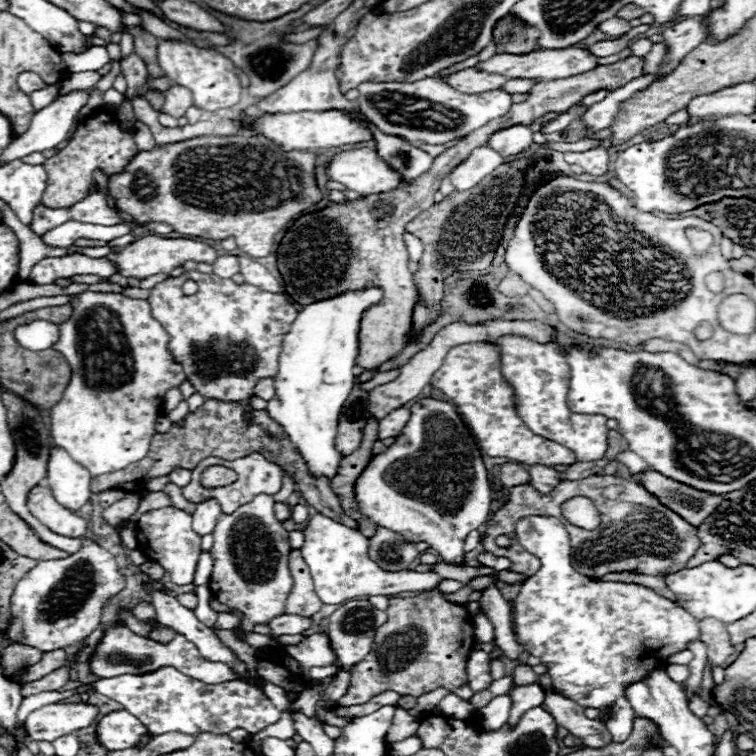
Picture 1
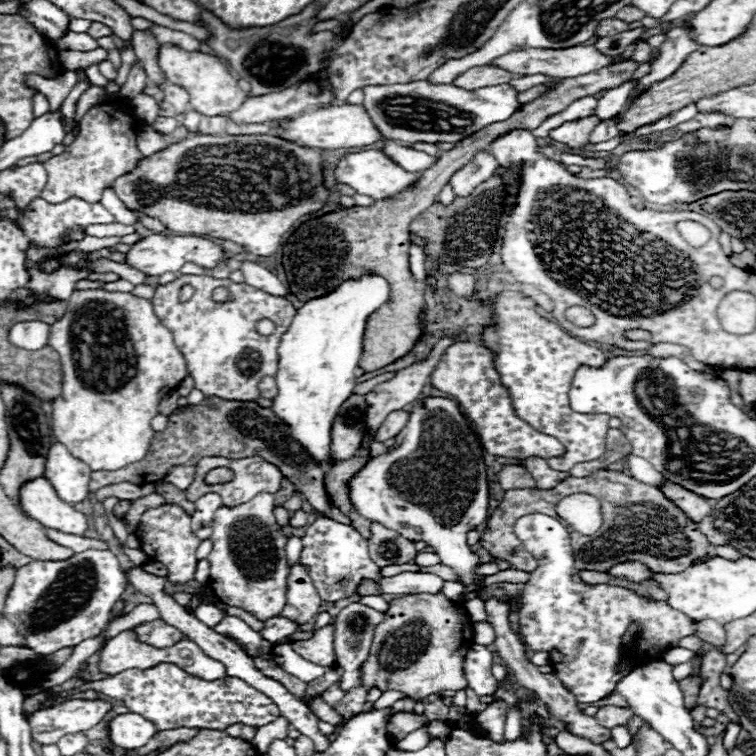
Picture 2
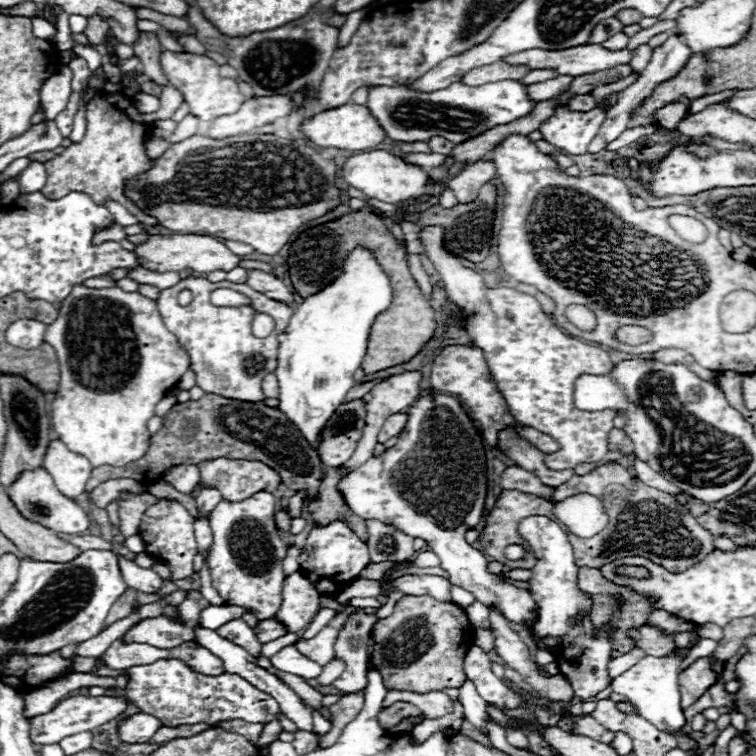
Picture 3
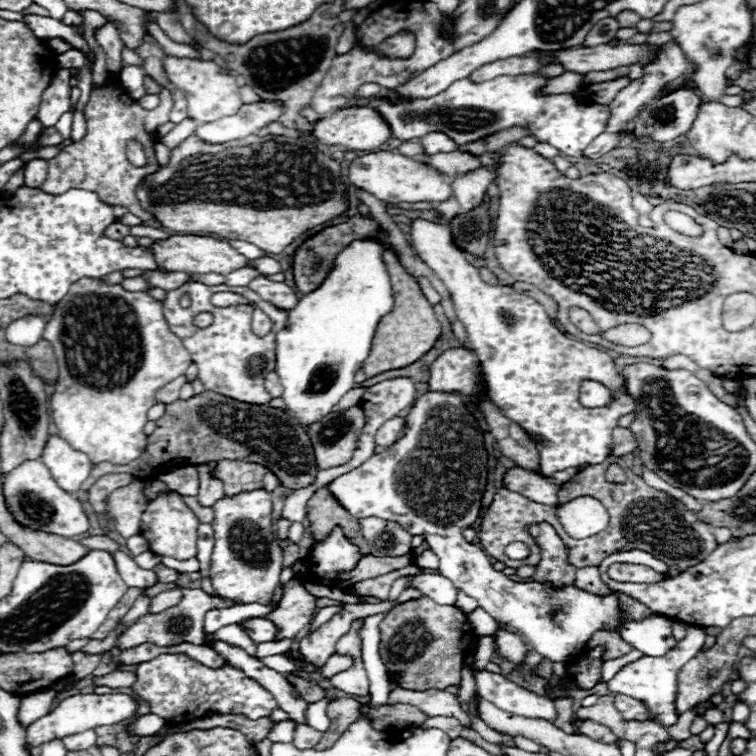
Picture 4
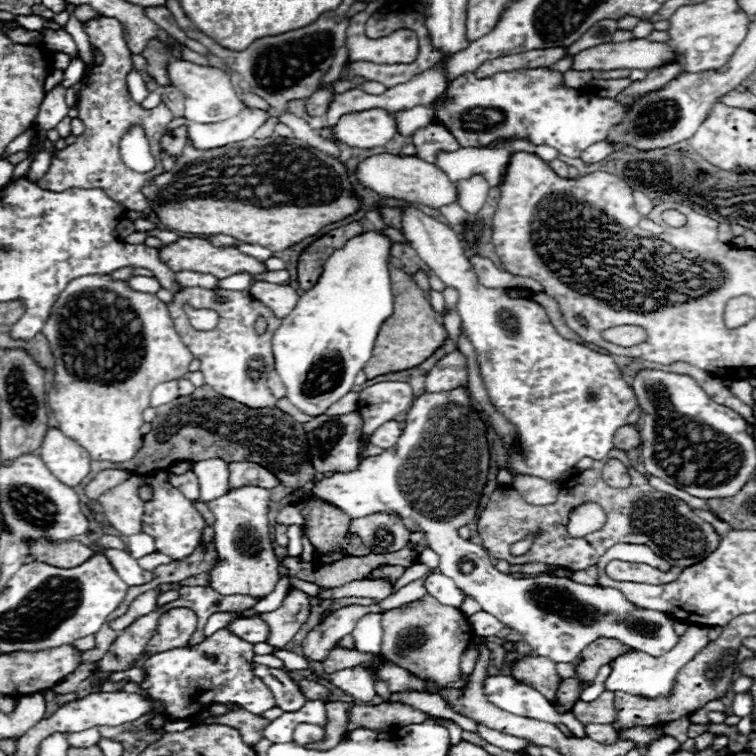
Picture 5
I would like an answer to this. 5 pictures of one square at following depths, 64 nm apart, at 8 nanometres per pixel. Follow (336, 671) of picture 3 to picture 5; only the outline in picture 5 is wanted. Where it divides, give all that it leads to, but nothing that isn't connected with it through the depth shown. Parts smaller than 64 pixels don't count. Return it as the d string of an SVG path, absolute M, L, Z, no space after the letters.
M340 642L330 650L328 658L324 660L324 672L332 674L336 670L344 670L344 668L354 668L354 666L362 666L362 668L370 668L372 662L372 654L364 654L356 648L342 648Z

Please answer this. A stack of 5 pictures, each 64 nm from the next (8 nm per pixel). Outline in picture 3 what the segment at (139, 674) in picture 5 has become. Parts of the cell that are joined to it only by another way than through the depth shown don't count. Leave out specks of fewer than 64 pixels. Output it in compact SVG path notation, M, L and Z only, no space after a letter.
M68 674L58 682L50 682L44 690L34 690L24 696L24 718L34 718L38 714L50 712L68 692L82 686L104 686L104 688L124 688L128 684L128 676L94 676L94 674Z

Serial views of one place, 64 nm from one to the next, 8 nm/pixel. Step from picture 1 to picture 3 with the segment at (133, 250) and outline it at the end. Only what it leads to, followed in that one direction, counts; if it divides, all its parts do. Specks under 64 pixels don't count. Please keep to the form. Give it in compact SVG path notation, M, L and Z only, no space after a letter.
M172 234L172 236L150 236L150 240L146 244L136 246L134 250L140 258L140 262L144 262L142 268L154 270L154 272L182 272L186 268L200 272L200 274L208 274L214 270L224 270L230 272L240 264L240 256L236 256L234 252L230 252L220 240L212 238L212 236L200 236L200 234Z

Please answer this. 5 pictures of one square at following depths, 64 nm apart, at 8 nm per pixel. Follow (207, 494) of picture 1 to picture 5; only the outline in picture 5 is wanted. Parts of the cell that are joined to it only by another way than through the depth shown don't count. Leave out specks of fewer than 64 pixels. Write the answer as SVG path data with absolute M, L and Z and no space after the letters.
M232 462L230 464L230 490L240 486L262 486L262 488L274 488L278 486L278 478L274 474L268 474L262 466L256 466L254 462Z

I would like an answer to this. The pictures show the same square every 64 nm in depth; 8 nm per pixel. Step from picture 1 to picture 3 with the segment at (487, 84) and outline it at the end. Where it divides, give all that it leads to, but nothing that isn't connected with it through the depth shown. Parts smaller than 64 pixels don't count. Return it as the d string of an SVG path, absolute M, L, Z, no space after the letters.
M494 62L488 66L480 66L476 70L470 70L462 82L468 82L468 86L482 86L486 82L496 80L520 80L530 72L528 66L512 66L506 62Z

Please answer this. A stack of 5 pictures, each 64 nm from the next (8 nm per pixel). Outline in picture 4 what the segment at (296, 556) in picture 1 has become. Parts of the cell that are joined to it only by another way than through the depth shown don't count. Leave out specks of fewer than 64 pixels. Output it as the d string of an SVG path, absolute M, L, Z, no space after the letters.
M292 578L284 588L280 606L274 612L266 614L264 618L276 626L274 640L284 640L294 638L306 624L310 624L314 612L316 612L316 598L302 588L298 578Z

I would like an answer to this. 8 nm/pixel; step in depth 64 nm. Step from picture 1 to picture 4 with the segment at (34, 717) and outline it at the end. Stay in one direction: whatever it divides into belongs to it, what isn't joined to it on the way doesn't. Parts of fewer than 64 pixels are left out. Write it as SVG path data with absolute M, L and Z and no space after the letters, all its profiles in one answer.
M78 694L62 700L50 714L42 716L38 722L28 726L26 730L26 748L32 752L36 746L50 742L54 738L64 738L70 734L78 734L98 726L112 726L124 720L132 720L138 716L138 700L128 694Z

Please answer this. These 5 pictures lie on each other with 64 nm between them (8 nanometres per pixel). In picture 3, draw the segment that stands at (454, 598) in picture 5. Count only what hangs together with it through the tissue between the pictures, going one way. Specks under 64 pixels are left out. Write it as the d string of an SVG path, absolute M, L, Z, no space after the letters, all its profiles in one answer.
M402 576L390 584L390 588L398 588L402 594L412 596L432 596L440 602L452 602L450 596L450 582L442 576Z

